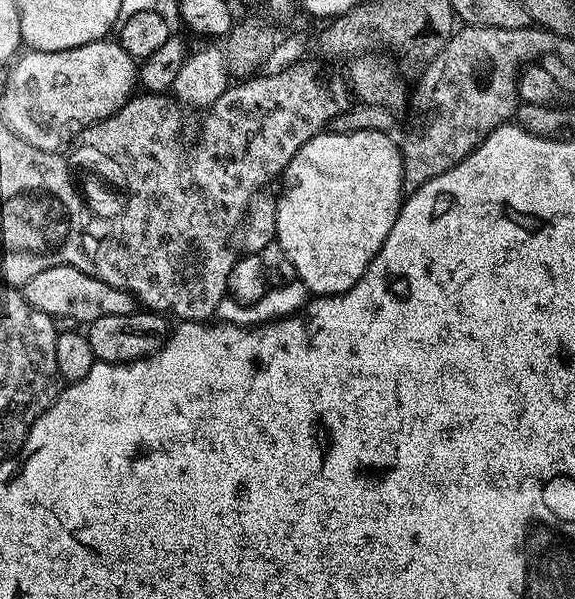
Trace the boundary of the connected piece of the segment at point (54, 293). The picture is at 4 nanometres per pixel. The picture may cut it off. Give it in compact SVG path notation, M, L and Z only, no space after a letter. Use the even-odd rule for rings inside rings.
M71 266L44 268L44 272L32 276L32 280L28 280L20 289L24 300L28 300L32 308L55 320L67 318L70 324L89 324L100 320L100 316L128 316L136 310L133 294L112 288L112 284L104 284L104 280L96 280L88 276L88 272L80 272L80 268Z

